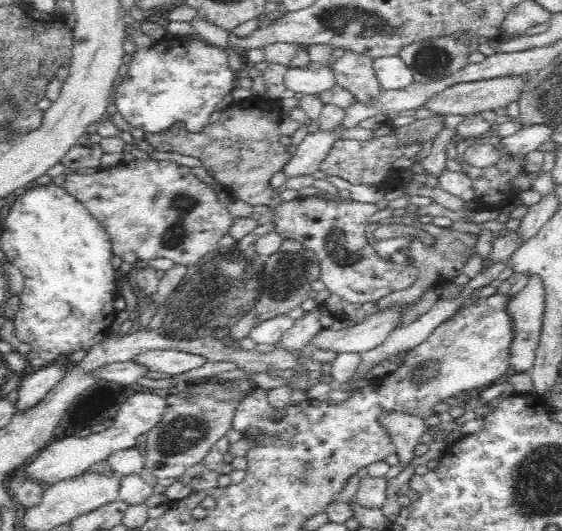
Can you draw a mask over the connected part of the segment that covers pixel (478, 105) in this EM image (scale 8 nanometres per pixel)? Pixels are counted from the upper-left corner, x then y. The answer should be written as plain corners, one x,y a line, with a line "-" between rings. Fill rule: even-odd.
523,75
504,76
480,81
460,82
441,90
427,98
421,108
431,110
435,115
456,115
467,116
479,114
484,110
497,110
497,108
506,107
511,102
519,98
519,92
523,88

